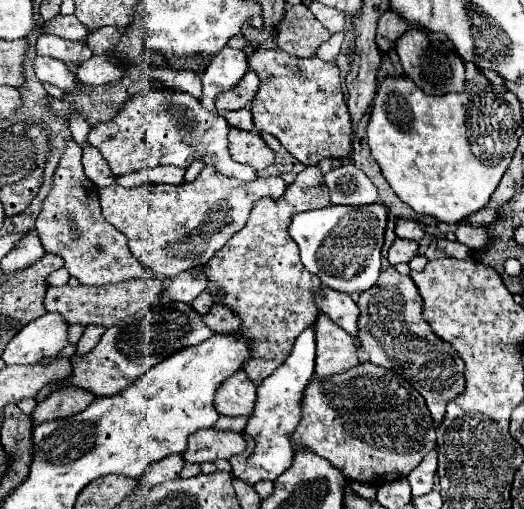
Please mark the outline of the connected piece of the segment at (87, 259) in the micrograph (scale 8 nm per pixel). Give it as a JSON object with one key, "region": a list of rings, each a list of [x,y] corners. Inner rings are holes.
{"region":[[[68,140],[58,172],[54,174],[54,188],[50,190],[38,214],[36,230],[46,252],[62,256],[66,262],[64,268],[86,286],[118,284],[130,278],[148,278],[162,282],[170,280],[170,276],[156,274],[154,270],[140,264],[130,254],[126,236],[102,218],[98,186],[86,178],[82,168],[82,148],[74,140]]]}

